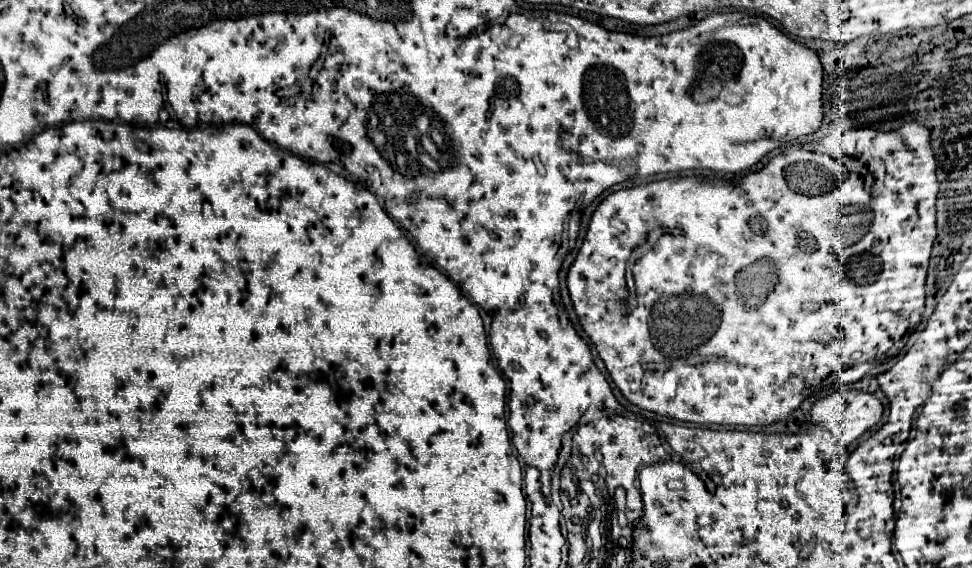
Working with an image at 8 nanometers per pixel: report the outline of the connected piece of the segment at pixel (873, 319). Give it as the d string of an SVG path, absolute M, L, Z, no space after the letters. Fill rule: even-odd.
M904 124L902 128L894 130L894 132L874 132L874 134L868 134L868 142L862 142L862 152L858 154L855 147L850 147L850 144L840 143L840 151L834 151L832 153L842 153L842 155L856 158L865 166L870 168L872 174L876 174L876 182L866 188L866 182L860 174L856 174L854 170L848 170L840 160L836 160L834 156L830 154L824 154L824 152L814 152L814 150L806 150L804 146L800 144L794 144L790 148L786 148L782 154L774 156L762 170L758 172L750 172L746 176L740 176L740 178L734 178L730 182L724 180L724 184L716 178L704 178L704 176L684 176L684 178L670 178L670 180L658 180L658 182L650 182L650 184L644 184L644 186L634 186L634 188L624 188L624 190L618 190L618 192L612 192L610 196L606 196L600 206L596 208L596 212L592 214L590 218L590 226L588 226L588 232L586 232L586 238L582 242L582 248L574 260L574 264L570 266L568 270L568 292L570 292L570 298L572 298L572 304L574 304L574 310L576 314L580 316L582 320L582 328L584 332L588 334L588 338L594 342L596 350L598 350L598 356L604 360L606 364L606 370L610 374L610 378L614 380L614 384L620 388L620 392L624 394L624 398L644 410L650 410L650 412L656 412L656 414L662 414L662 416L670 416L670 418L678 418L678 420L684 420L684 422L696 422L696 424L730 424L730 426L768 426L768 424L776 424L776 422L784 422L792 416L792 412L802 404L804 400L804 392L810 390L810 388L816 388L820 386L820 382L832 374L832 372L840 372L848 366L852 366L854 362L872 362L872 360L884 360L888 354L888 350L906 334L908 330L908 318L912 312L922 312L924 310L924 282L926 282L926 270L928 270L928 260L930 260L930 252L932 252L932 244L936 240L936 194L938 194L938 180L936 180L936 160L932 156L932 148L930 148L930 136L928 136L928 128L920 128L918 124ZM654 226L662 226L662 228L676 228L680 232L676 234L664 234L668 236L666 242L660 242L660 244L654 244L650 252L646 252L646 256L638 258L634 262L634 268L632 268L632 274L634 274L634 282L636 282L636 306L634 308L628 308L626 306L626 298L628 298L628 288L626 288L626 280L624 280L624 272L626 272L626 264L628 264L628 258L630 258L630 252L644 244L646 242L646 236L648 232L654 228Z

